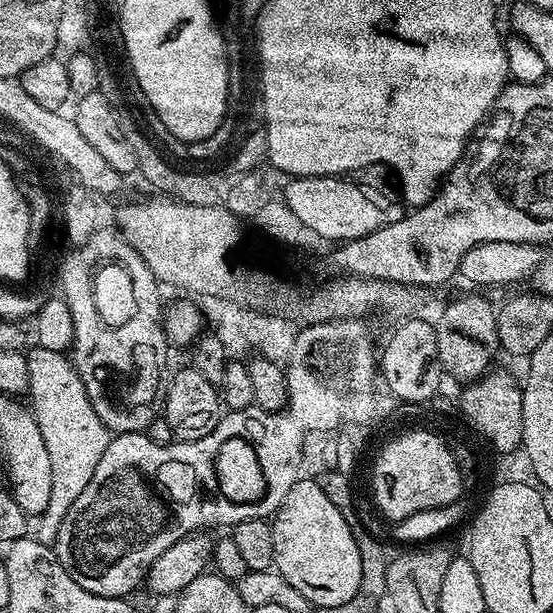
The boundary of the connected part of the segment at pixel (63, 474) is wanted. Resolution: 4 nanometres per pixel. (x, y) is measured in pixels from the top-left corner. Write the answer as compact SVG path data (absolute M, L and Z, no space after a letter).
M33 346L28 349L25 361L29 379L27 404L39 426L39 434L43 434L43 446L47 446L47 459L51 462L51 498L47 510L36 517L35 539L52 545L63 518L67 518L67 510L83 494L87 482L91 482L91 474L95 474L95 466L99 466L99 458L107 450L111 433L99 414L95 414L77 367L66 353Z

